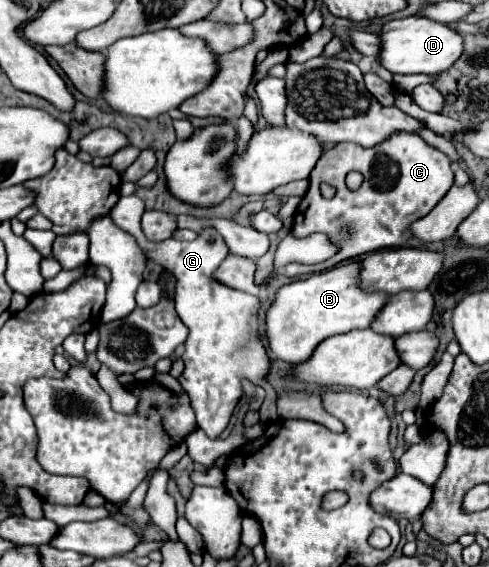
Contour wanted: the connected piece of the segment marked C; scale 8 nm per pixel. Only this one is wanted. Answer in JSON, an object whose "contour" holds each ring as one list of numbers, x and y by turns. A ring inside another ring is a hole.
{"contour":[[394,133,376,147,354,147,354,143,338,143,322,153,314,171,310,173,310,187,300,201,300,209,294,215,292,235,306,237,310,233,326,233,340,245,340,251,320,265,298,265,290,263,282,269,286,277,302,277,318,271,326,271,340,261,360,257,364,253,402,247,408,241,408,225,416,219,428,215,434,205,450,191,454,185,454,173,450,169,450,159,424,143,418,133],[348,171,358,171,364,175,360,189,350,191,344,183],[320,183,336,187,332,199,322,197]]}

